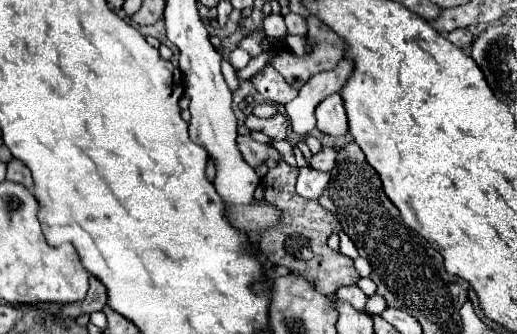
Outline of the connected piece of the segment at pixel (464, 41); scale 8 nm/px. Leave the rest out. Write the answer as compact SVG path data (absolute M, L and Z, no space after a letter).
M461 28L461 30L453 30L453 32L449 32L449 34L447 34L447 40L449 40L449 42L453 42L455 46L459 46L465 54L469 54L469 52L471 52L471 44L473 44L473 40L475 40L475 36L473 36L469 30Z

